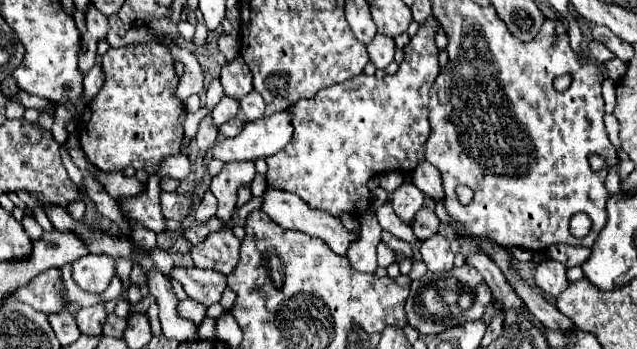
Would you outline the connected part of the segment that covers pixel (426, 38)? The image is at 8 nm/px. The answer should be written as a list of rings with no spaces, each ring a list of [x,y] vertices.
[[[431,17],[427,19],[417,35],[405,45],[405,59],[399,65],[395,75],[385,75],[385,79],[375,79],[373,75],[357,75],[349,81],[337,83],[335,87],[327,87],[319,91],[311,99],[301,99],[291,109],[295,135],[291,143],[267,157],[269,171],[265,173],[269,187],[279,187],[299,195],[309,207],[331,213],[333,217],[341,217],[343,213],[363,215],[371,207],[371,193],[367,189],[367,181],[385,171],[413,171],[423,161],[425,141],[429,137],[429,121],[427,121],[427,105],[429,91],[439,75],[439,49],[435,45],[435,31],[439,23]]]

